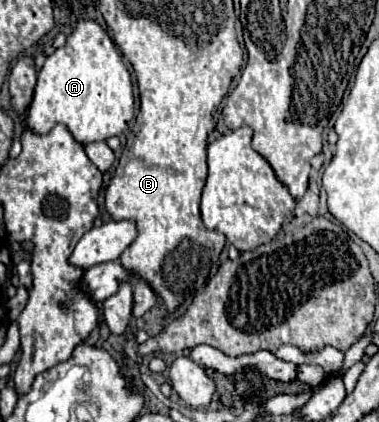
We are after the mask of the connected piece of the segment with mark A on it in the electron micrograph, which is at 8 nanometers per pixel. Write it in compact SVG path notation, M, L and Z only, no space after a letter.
M95 21L77 23L67 45L55 49L37 73L35 93L27 109L27 129L45 135L57 123L65 123L75 141L87 145L121 135L131 119L131 77L115 43Z

